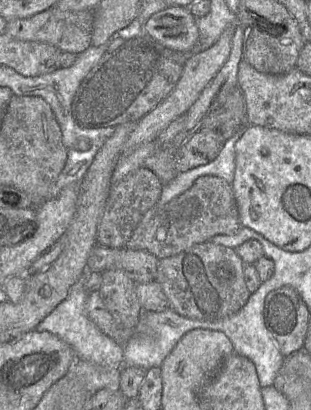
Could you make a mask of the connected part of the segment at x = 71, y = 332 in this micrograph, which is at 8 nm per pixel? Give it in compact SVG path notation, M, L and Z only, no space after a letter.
M86 270L81 278L72 285L66 299L42 320L36 330L58 336L73 349L77 359L106 369L121 368L123 366L123 346L104 334L86 315L85 304L88 295L84 289L84 282L87 274Z

